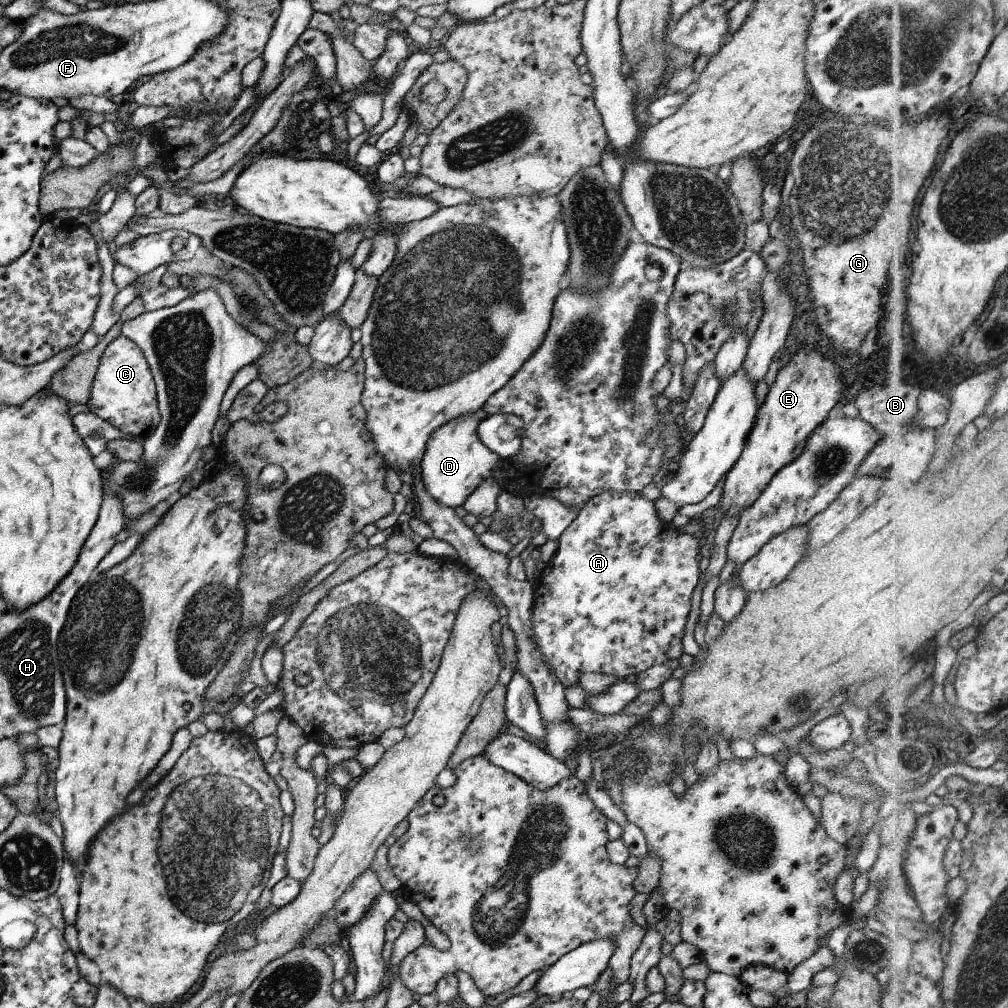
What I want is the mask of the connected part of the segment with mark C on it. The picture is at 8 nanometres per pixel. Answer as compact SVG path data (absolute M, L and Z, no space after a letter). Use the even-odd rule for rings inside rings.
M119 334L109 341L98 360L91 383L87 410L133 440L147 438L160 421L156 388L139 347Z

